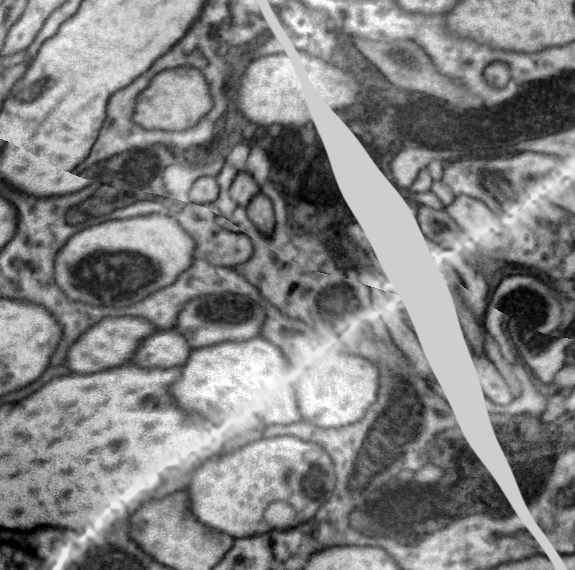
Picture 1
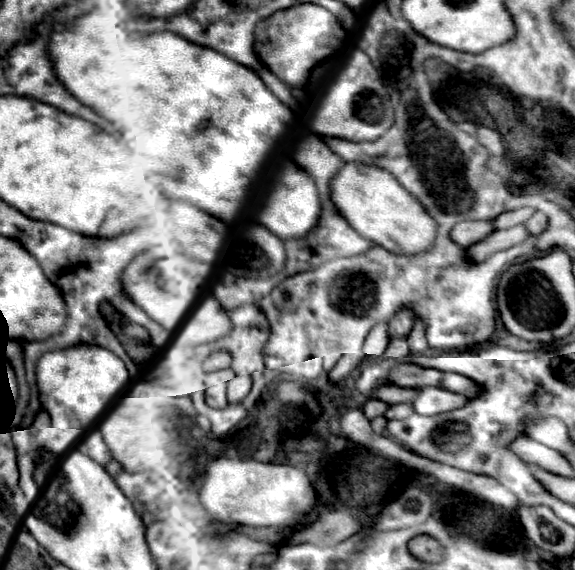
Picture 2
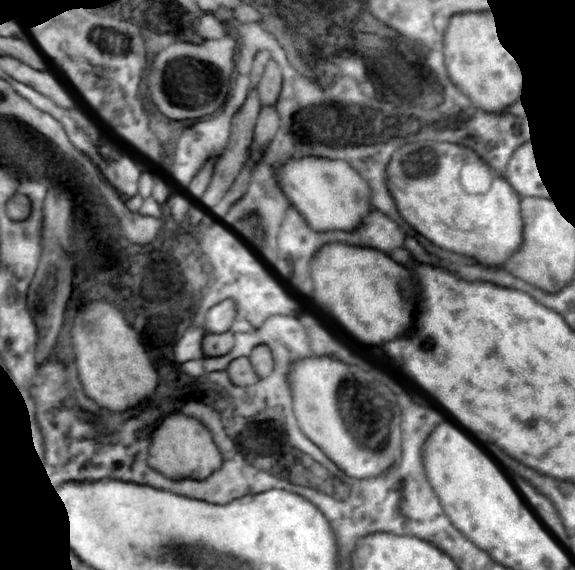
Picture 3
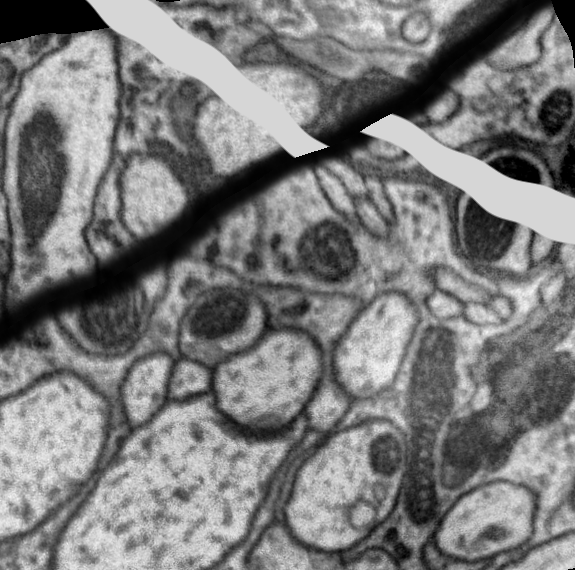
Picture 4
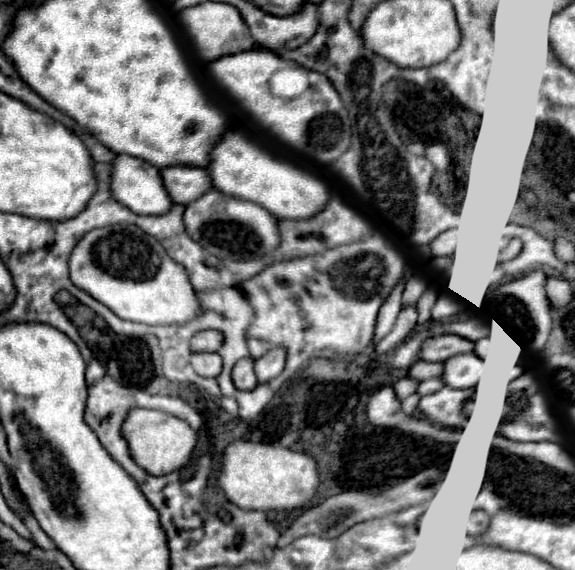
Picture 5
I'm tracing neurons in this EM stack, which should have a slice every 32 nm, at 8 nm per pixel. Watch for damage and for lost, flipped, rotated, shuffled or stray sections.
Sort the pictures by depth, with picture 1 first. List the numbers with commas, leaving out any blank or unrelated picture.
1, 3, 5, 4, 2

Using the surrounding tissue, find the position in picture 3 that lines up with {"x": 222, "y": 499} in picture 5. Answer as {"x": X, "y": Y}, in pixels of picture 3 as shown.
{"x": 100, "y": 409}

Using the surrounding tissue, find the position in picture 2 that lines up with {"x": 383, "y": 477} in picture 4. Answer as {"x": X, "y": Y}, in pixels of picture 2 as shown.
{"x": 358, "y": 85}

